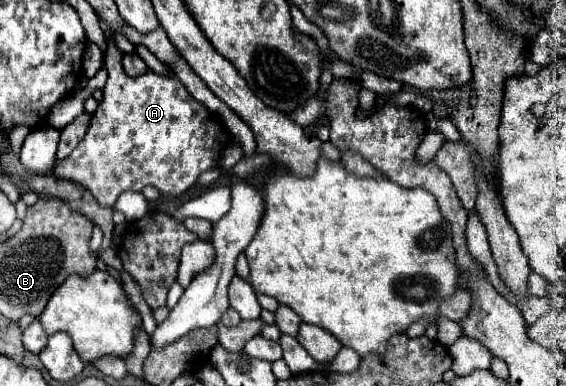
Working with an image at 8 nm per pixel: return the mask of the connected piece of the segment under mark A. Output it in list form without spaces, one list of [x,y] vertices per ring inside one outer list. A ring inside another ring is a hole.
[[[107,41],[107,57],[105,65],[109,71],[107,83],[103,87],[103,101],[99,103],[89,131],[85,139],[77,145],[77,149],[63,161],[55,165],[55,175],[61,179],[71,179],[83,185],[101,207],[113,207],[119,193],[131,189],[141,191],[151,185],[157,187],[161,195],[173,197],[185,193],[199,175],[207,169],[213,169],[221,161],[221,153],[227,147],[231,135],[225,125],[215,117],[207,107],[195,101],[189,91],[181,85],[181,81],[171,73],[171,77],[157,75],[155,71],[147,71],[147,75],[139,79],[131,79],[125,75],[121,67],[121,57],[117,55],[117,47],[113,41]]]

